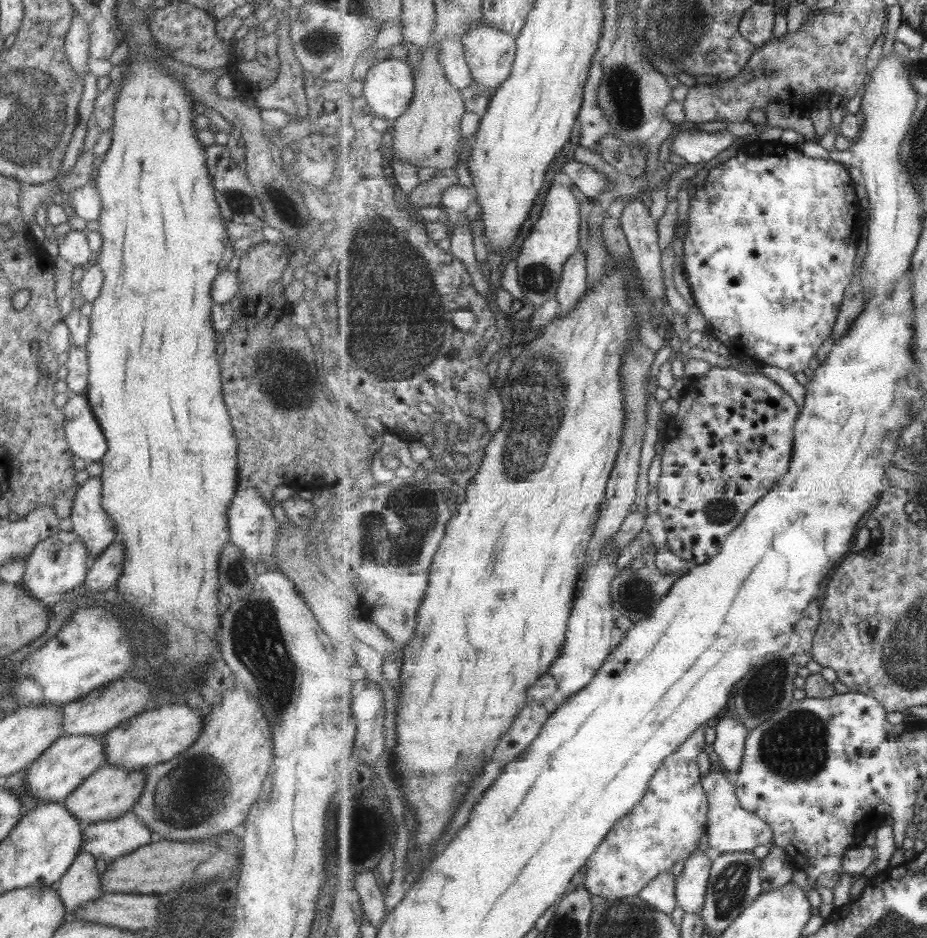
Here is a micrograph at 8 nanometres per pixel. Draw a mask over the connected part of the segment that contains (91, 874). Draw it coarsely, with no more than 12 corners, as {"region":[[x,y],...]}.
{"region":[[81,849],[56,893],[67,917],[103,893],[94,856]]}

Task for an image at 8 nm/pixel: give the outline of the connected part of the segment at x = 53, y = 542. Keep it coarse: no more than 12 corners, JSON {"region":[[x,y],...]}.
{"region":[[62,527],[32,548],[17,584],[40,601],[81,585],[90,557]]}

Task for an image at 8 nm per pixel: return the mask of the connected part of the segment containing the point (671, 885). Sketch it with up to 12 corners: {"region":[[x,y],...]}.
{"region":[[670,870],[639,895],[657,911],[678,908],[678,879]]}

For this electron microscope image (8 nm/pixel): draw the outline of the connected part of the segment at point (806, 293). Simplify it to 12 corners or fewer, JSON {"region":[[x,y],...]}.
{"region":[[748,142],[683,272],[733,357],[801,372],[865,227],[848,167]]}

